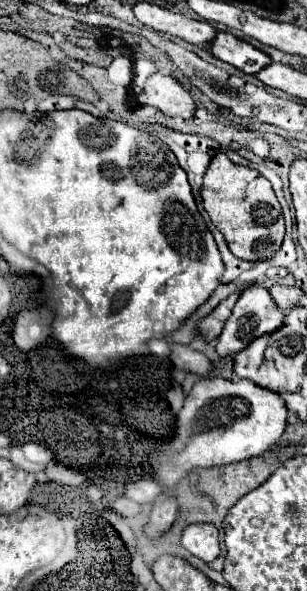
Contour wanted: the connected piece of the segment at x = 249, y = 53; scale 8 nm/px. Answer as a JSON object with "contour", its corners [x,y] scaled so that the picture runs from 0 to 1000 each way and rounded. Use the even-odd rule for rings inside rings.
{"contour":[[[713,52],[700,59],[700,73],[687,73],[687,93],[733,107],[765,110],[792,124],[837,124],[863,110],[883,107],[883,100],[857,86],[844,86],[818,73],[798,73],[798,69],[772,66],[765,59],[726,56],[726,52]]]}

